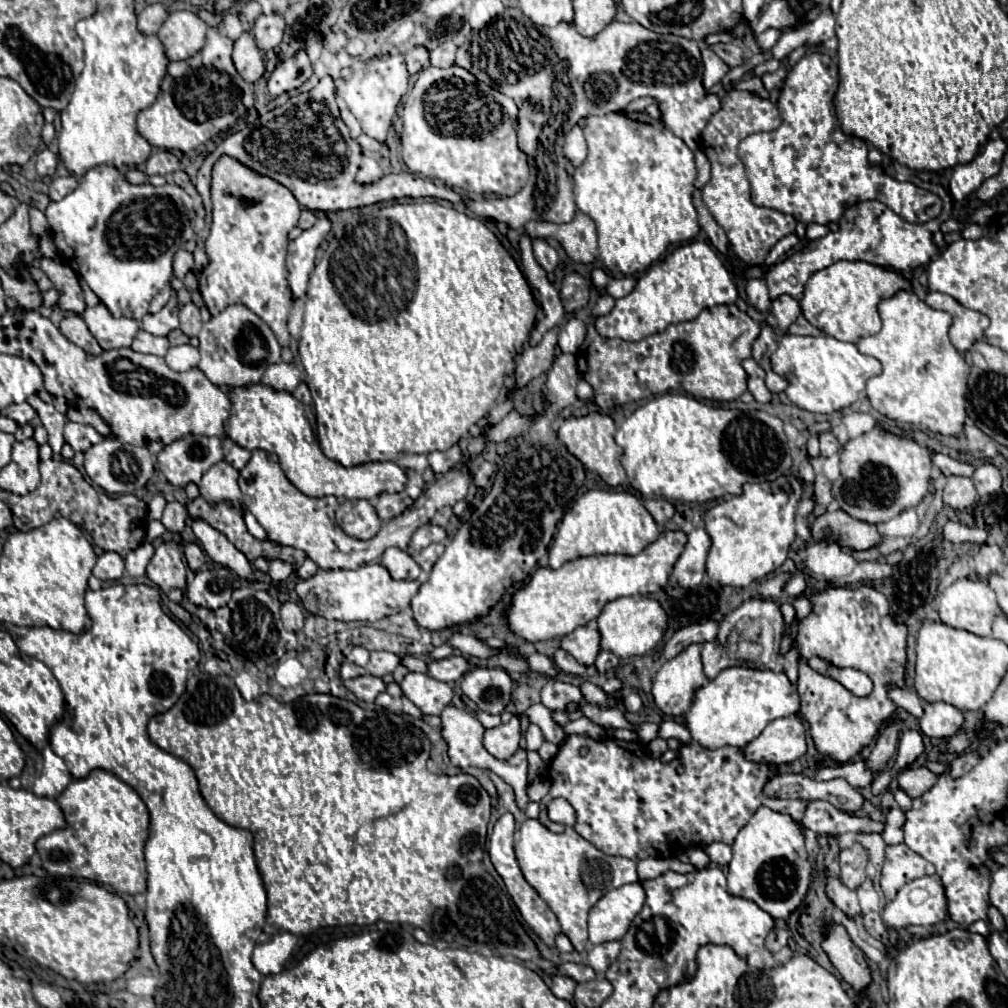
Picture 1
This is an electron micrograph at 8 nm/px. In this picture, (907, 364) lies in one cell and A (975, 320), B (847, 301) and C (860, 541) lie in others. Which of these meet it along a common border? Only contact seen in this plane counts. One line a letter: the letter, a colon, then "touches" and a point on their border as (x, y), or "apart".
A: touches (948, 328)
B: touches (879, 315)
C: apart

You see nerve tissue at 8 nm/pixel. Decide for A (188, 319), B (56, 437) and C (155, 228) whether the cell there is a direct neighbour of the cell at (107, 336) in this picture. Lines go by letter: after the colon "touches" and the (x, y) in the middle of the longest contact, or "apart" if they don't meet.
A: apart
B: apart
C: touches (118, 316)

